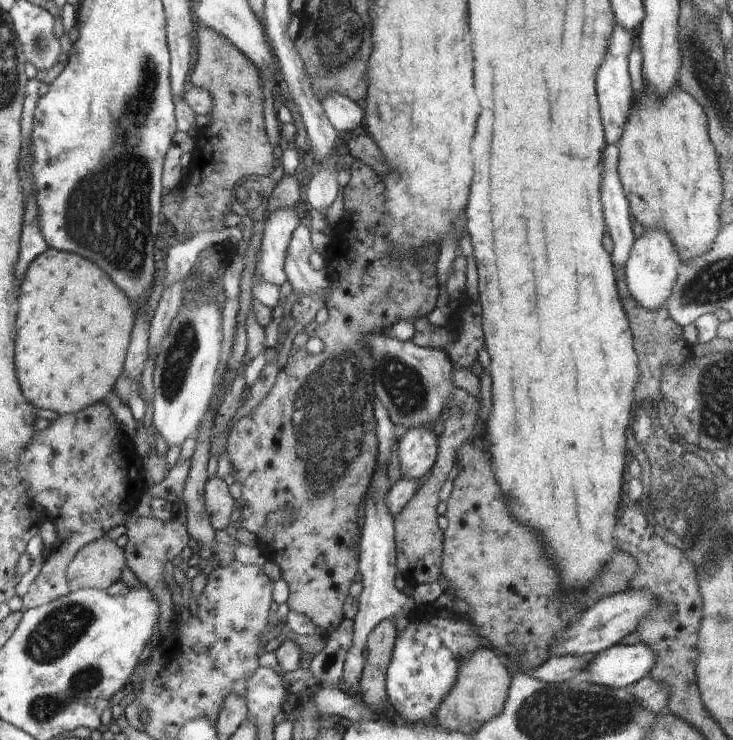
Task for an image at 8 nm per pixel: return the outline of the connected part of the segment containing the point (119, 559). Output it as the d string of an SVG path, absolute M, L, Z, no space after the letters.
M96 539L86 544L66 568L70 593L81 588L107 591L112 584L121 580L125 566L124 549L116 541Z

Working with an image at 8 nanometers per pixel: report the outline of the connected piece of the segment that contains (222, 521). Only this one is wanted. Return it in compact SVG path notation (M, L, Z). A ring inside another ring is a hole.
M214 475L205 484L205 507L214 530L226 529L231 522L230 514L238 504L228 491L222 478Z

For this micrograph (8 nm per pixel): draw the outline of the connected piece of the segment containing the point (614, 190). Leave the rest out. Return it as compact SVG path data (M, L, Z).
M607 144L602 152L602 186L600 186L600 200L604 210L605 226L613 241L612 266L614 270L626 266L630 256L630 249L635 241L633 233L633 217L630 214L630 204L624 194L618 176L619 148L617 144Z

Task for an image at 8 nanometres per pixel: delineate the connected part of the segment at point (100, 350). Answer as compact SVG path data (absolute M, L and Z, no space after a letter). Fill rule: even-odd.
M48 247L30 263L30 270L26 272L24 282L20 286L18 306L20 306L18 308L20 310L18 312L18 380L20 380L20 388L22 388L24 396L28 398L30 404L34 405L34 408L51 410L58 415L76 413L84 411L86 407L92 404L104 401L106 395L114 391L113 386L124 370L128 344L131 340L130 332L134 328L135 310L132 310L128 296L114 284L114 280L110 280L110 276L102 268L98 268L94 262L90 262L78 254L68 254L68 252L60 252L60 250L52 250Z

